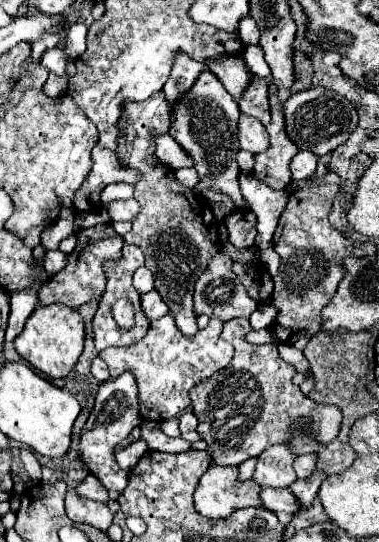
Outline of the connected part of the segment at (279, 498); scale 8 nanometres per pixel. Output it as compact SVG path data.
M263 488L259 494L263 506L275 514L297 514L299 504L287 488Z

